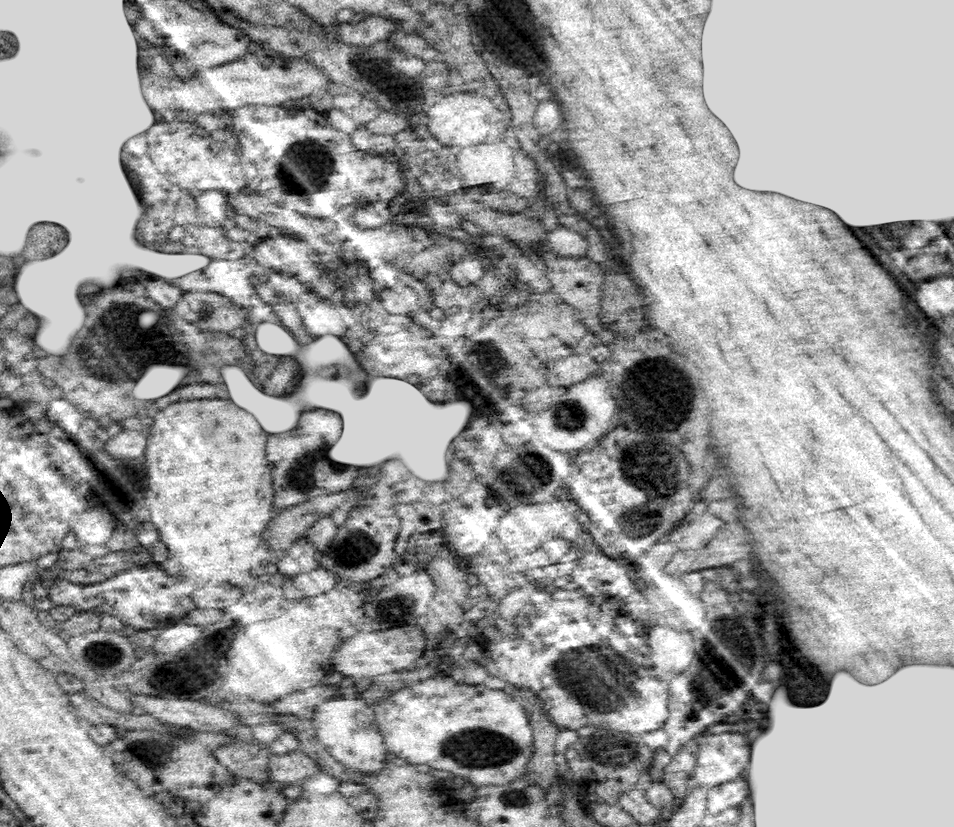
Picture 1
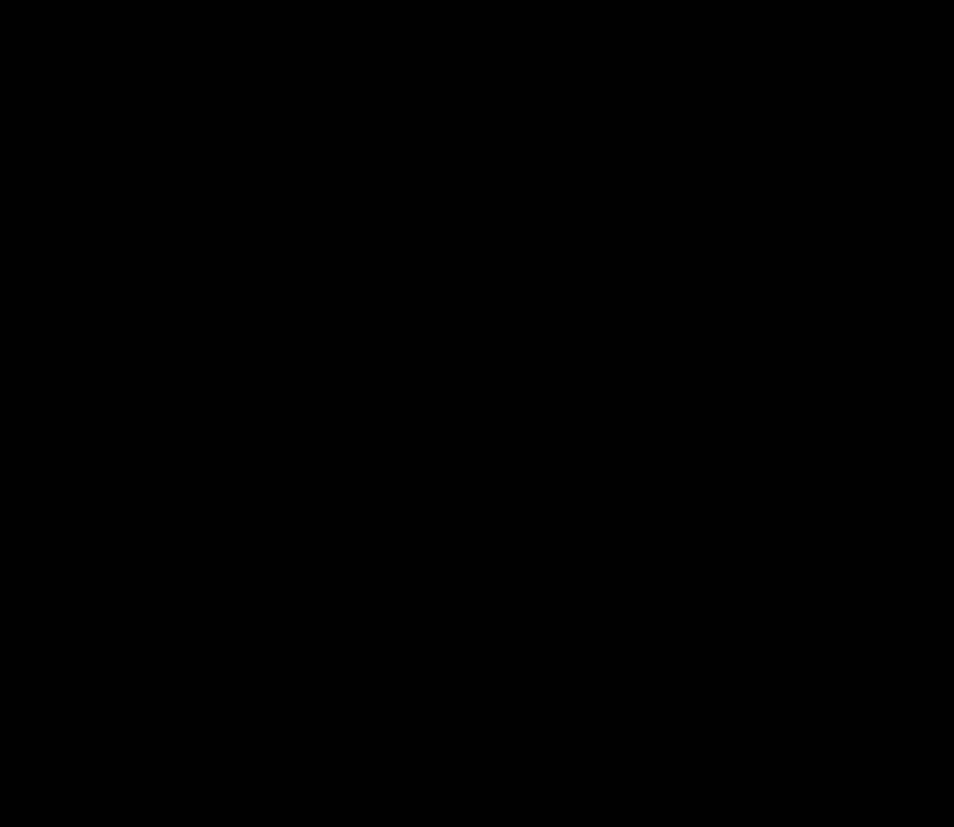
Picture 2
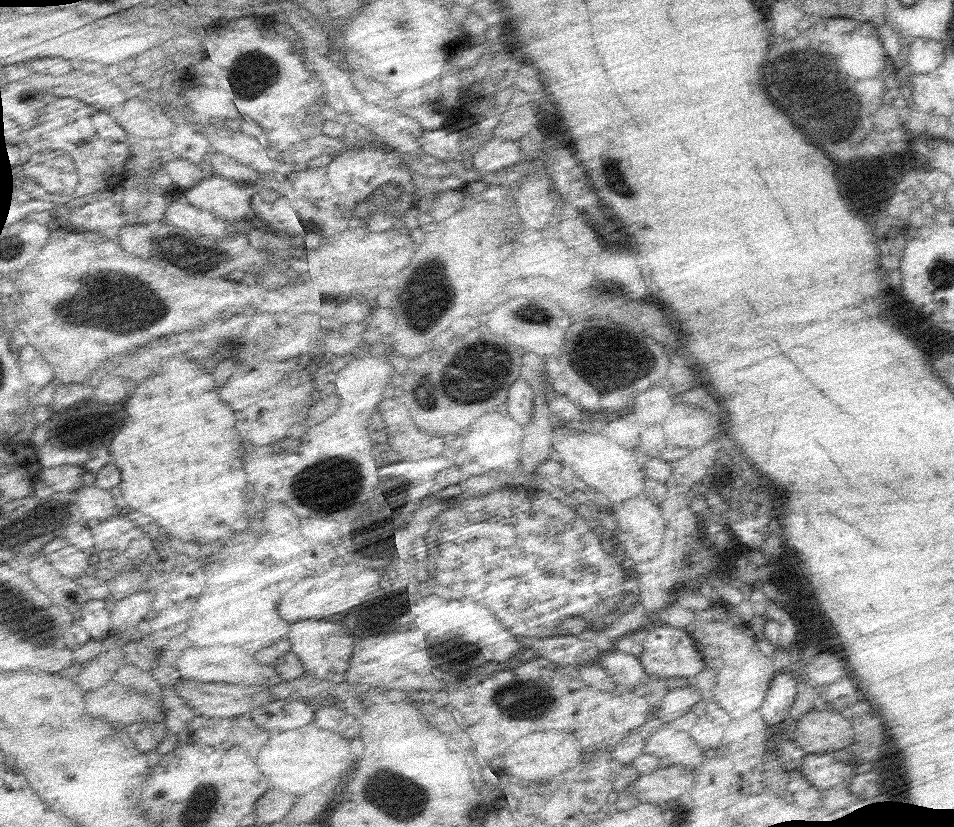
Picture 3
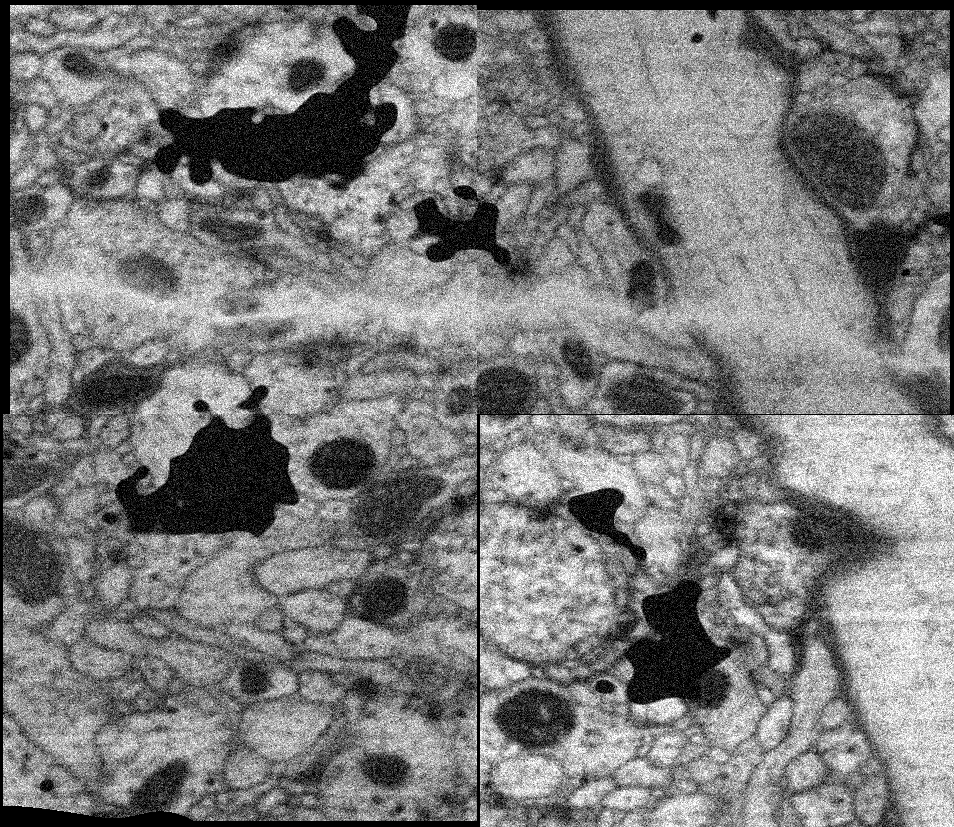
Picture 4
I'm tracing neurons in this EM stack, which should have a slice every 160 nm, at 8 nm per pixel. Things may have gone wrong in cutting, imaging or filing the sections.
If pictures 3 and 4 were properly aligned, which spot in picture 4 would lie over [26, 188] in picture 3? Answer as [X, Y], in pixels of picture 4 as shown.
[57, 146]

